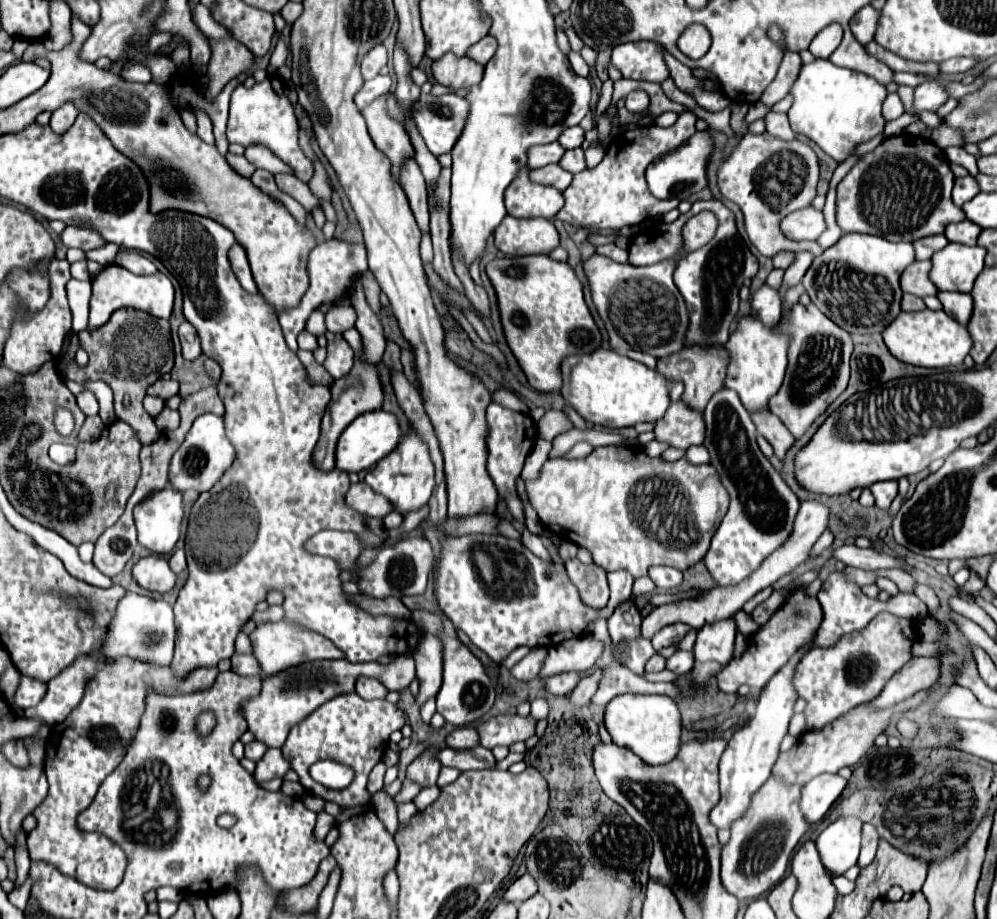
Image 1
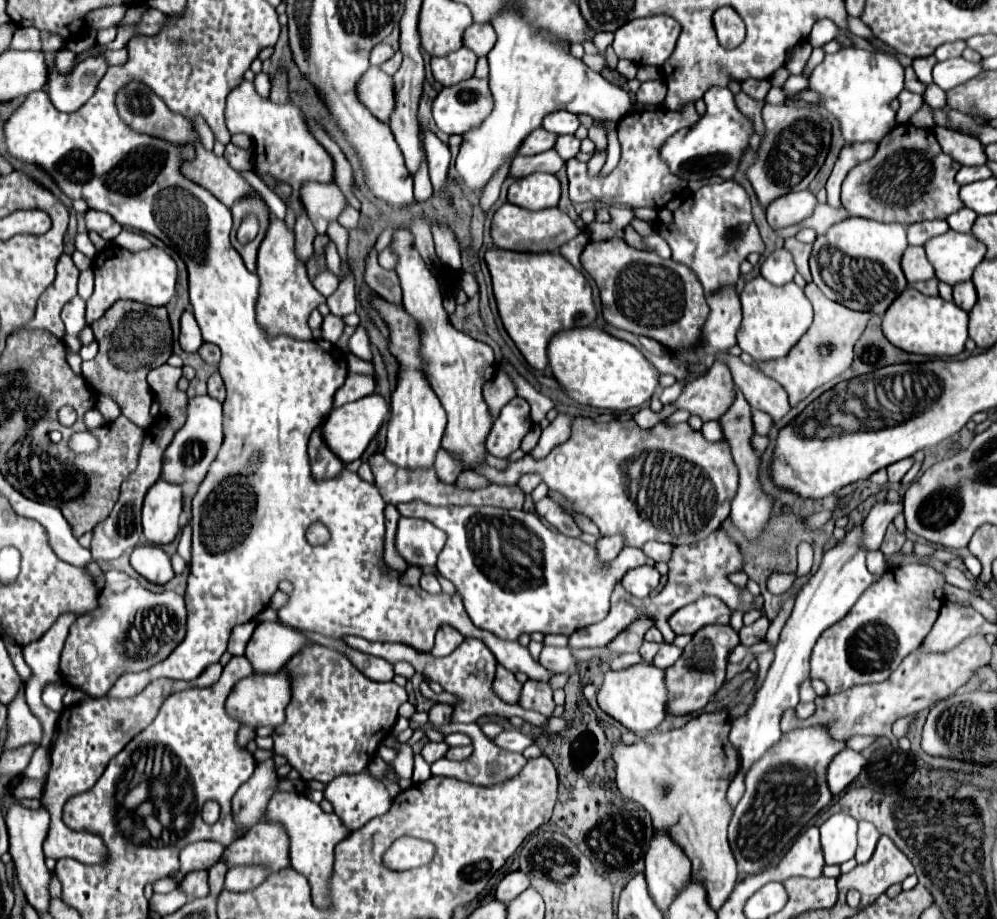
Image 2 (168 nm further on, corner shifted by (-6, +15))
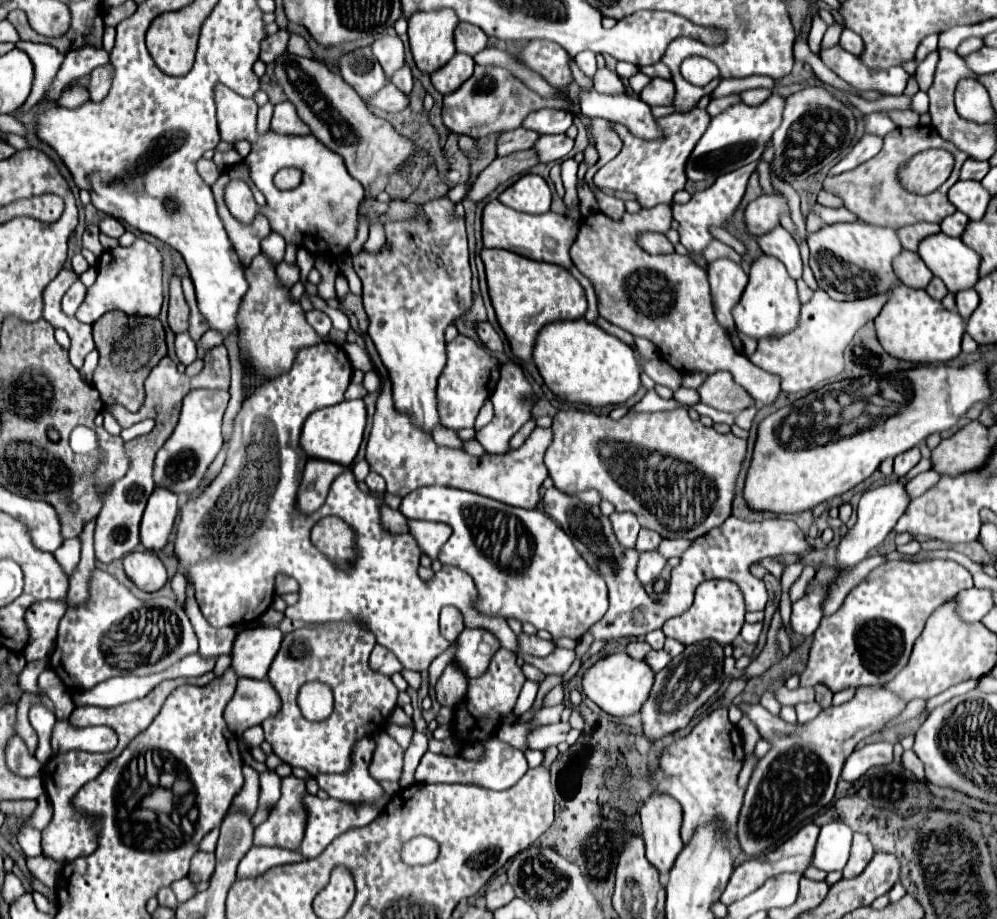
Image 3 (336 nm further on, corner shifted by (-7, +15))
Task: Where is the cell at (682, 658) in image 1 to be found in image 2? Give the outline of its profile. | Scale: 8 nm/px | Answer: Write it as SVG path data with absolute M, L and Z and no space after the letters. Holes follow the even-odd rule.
M661 644L661 648L659 648L653 664L655 664L657 668L663 668L663 670L665 670L665 668L673 666L679 656L681 656L681 650L679 650L679 648L675 648L675 646L671 646L671 644Z

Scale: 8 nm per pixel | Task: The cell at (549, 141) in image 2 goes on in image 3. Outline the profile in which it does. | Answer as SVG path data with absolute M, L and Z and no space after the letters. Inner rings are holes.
M522 126L516 130L508 130L498 138L498 156L508 156L518 150L530 150L534 148L538 138L540 138L538 132L526 130Z

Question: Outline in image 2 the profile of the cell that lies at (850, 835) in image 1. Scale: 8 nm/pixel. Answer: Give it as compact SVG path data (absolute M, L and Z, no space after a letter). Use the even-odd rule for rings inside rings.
M833 814L821 826L821 848L825 864L843 864L855 856L857 850L857 820L849 814Z

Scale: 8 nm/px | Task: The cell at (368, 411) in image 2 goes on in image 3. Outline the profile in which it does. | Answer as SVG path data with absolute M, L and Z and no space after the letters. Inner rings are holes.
M344 400L336 406L328 406L320 412L312 412L304 424L302 448L308 456L318 456L322 460L332 460L342 466L350 466L358 454L366 428L366 404L364 400Z

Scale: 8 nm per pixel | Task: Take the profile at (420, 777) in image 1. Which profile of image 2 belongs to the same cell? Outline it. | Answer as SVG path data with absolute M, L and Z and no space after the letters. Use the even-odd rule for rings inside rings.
M437 702L437 704L429 710L429 722L431 722L431 724L449 724L451 712L453 712L453 706L451 706L451 704L439 704L439 702Z

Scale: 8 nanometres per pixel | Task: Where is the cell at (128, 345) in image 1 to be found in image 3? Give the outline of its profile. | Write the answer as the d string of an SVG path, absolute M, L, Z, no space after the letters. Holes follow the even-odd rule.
M120 310L106 312L100 320L92 324L96 350L100 352L100 362L94 370L92 384L100 392L106 406L120 404L130 412L138 412L144 404L144 380L150 370L166 356L166 332L158 318L148 316L126 316Z

